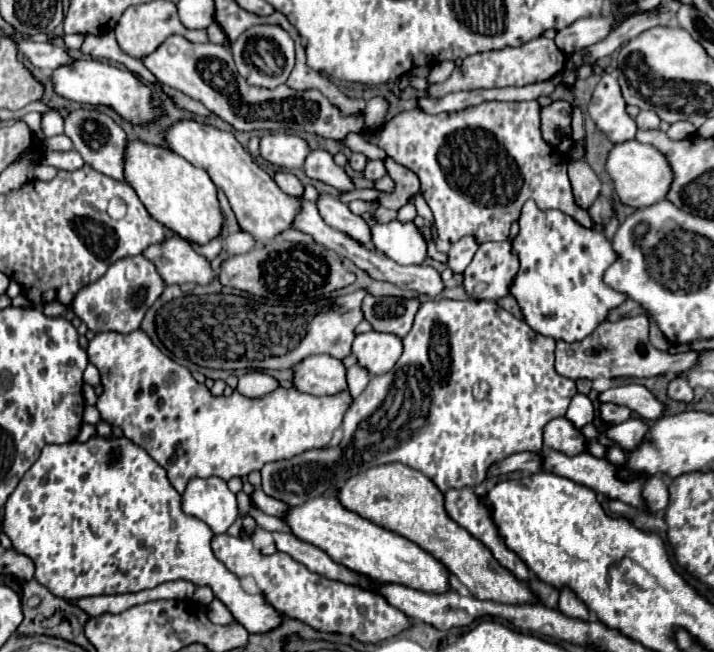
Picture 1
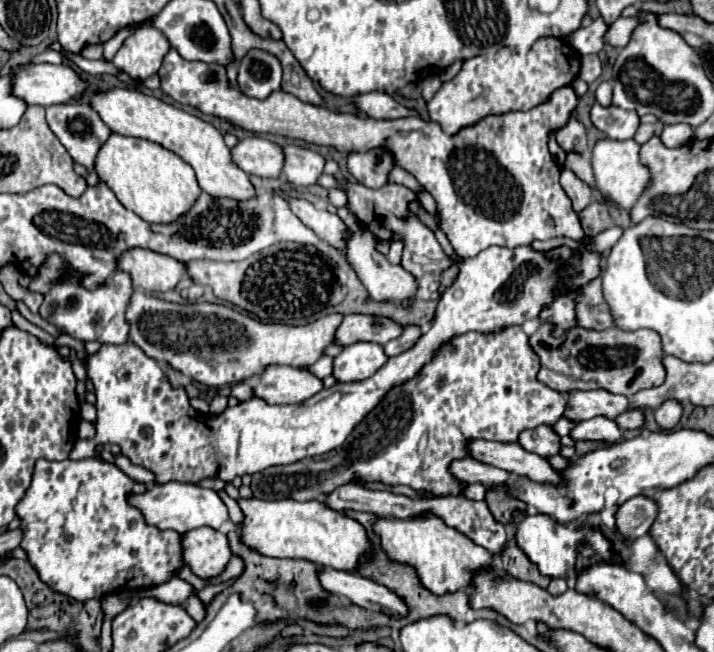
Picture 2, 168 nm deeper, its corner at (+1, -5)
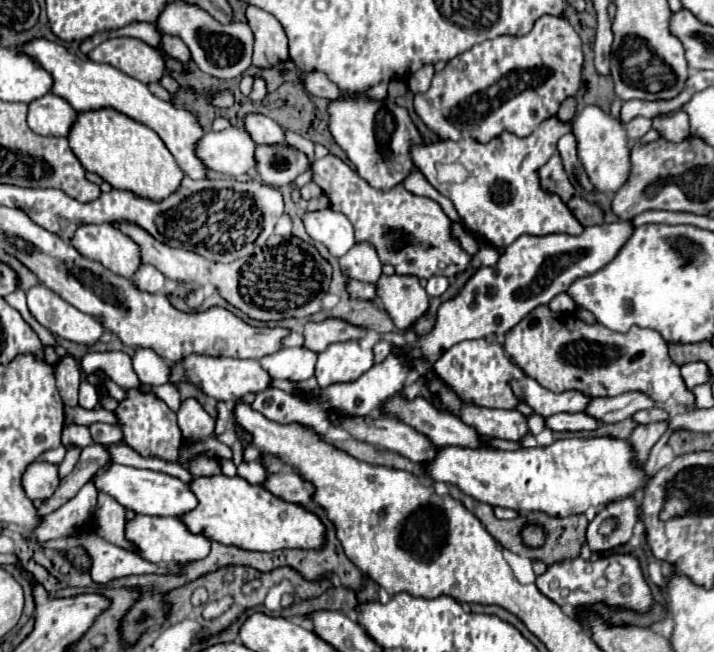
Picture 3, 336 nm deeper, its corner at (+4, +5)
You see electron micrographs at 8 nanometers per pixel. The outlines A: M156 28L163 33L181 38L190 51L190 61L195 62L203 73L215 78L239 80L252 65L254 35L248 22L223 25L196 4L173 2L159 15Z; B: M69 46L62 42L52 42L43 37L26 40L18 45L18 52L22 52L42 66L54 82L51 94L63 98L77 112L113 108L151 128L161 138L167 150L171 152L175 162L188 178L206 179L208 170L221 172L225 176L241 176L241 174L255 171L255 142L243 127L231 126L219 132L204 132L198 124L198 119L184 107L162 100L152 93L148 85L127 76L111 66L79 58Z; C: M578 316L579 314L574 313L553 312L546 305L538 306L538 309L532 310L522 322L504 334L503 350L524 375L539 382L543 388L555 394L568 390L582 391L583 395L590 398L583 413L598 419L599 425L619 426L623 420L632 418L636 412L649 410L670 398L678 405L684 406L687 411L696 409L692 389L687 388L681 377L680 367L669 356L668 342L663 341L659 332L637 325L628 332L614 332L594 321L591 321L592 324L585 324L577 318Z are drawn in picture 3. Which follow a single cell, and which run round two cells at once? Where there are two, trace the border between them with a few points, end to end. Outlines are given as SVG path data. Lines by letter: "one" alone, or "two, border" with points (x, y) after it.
A: one
B: two, border (204, 132), (193, 145), (193, 151), (194, 155), (207, 170)
C: two, border (590, 399), (636, 390), (644, 393), (654, 404)

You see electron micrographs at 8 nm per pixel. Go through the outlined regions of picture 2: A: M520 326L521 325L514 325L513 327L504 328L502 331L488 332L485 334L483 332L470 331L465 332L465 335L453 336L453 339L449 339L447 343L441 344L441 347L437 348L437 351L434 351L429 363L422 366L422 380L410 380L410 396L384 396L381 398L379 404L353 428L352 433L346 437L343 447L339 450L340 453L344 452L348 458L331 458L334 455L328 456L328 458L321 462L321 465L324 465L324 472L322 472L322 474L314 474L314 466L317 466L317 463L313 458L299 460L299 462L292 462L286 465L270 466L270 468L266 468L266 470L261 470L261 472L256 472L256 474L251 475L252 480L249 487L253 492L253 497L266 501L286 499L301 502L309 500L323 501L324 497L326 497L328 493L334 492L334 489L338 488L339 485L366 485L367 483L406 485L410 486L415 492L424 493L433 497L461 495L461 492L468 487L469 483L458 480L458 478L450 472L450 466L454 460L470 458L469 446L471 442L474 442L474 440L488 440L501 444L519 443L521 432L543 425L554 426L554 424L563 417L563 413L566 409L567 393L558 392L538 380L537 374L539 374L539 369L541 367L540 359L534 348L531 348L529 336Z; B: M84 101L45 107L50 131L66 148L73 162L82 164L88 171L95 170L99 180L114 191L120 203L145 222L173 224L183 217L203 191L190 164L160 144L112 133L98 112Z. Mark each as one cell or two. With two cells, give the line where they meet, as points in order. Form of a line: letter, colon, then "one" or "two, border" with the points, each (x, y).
A: one
B: two, border (112, 133), (97, 151), (97, 156), (94, 160), (95, 169)

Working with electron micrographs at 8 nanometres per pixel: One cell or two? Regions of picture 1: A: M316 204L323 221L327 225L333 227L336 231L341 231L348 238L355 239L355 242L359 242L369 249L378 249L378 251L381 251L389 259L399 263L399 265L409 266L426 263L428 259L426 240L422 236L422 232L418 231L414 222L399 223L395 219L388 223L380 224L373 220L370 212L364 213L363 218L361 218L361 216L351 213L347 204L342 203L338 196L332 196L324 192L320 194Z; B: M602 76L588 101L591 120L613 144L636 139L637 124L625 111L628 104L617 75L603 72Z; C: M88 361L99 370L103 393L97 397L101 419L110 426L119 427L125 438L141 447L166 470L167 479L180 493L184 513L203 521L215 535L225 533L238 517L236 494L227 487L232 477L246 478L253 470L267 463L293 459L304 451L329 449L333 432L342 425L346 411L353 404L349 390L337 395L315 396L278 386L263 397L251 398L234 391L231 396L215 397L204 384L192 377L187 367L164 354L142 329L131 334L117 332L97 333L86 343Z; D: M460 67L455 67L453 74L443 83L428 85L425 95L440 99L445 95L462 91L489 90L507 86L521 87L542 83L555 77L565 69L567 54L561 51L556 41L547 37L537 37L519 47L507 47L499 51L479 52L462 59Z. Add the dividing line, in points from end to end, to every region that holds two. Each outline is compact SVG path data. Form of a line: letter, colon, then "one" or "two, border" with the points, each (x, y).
A: two, border (363, 217), (363, 220), (370, 229), (371, 241), (374, 247)
B: one
C: two, border (225, 481), (218, 476), (193, 477), (187, 481), (181, 494)
D: one

